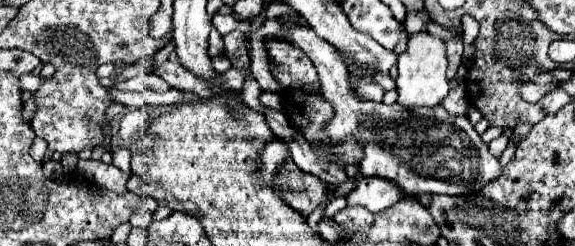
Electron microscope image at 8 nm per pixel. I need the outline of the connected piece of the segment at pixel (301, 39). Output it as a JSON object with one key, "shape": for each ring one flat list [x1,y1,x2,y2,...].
{"shape":[[292,26,288,30,288,42,296,44,302,48,308,58,314,62,320,82,322,82,322,94,324,98,334,106,336,118,330,120,328,124,328,134,332,140,340,142,346,136,356,136,366,150,366,158,362,160,362,174,364,176,378,176,384,178,392,184,396,184,404,194,418,196,418,194,450,194,450,196,460,196,460,194,476,194,476,190,482,190,488,182,494,182,502,174,502,166,498,158,494,158,488,152,488,146,482,142,480,134,474,130,470,120,466,116,450,116,442,106,436,108,402,108,400,104,378,104,374,106,372,102,360,102,354,92,350,90,348,76,346,76,346,66,344,60,340,58,338,50,322,40,312,28,302,26]]}

